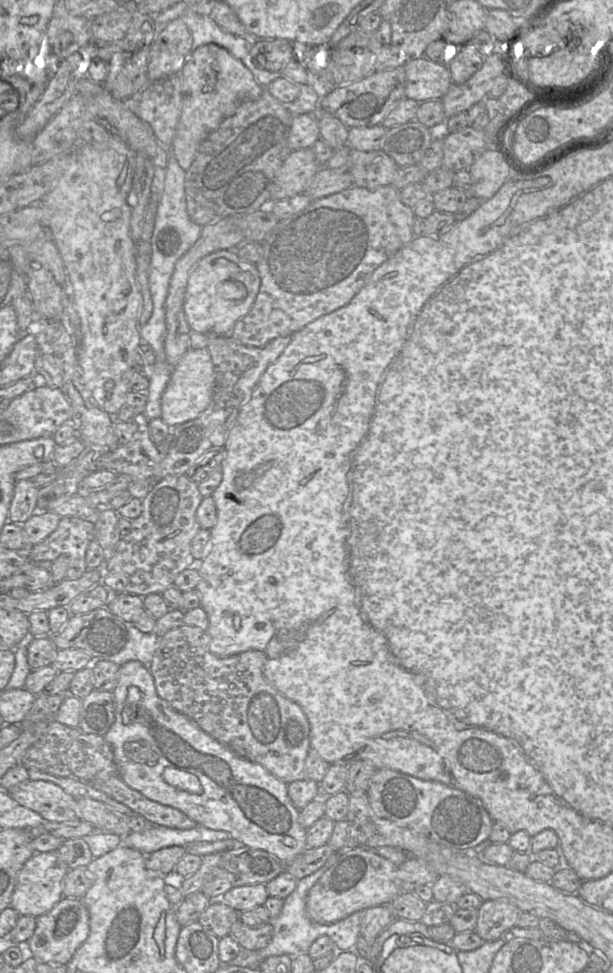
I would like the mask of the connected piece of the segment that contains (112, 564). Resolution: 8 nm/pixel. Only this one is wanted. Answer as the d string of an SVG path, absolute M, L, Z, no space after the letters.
M186 474L182 475L169 475L161 479L159 482L154 484L149 492L145 495L142 499L142 513L132 520L132 529L127 536L121 538L120 542L118 543L113 556L106 560L103 565L103 580L102 584L104 584L108 590L112 594L131 594L131 595L138 595L140 597L145 597L149 594L158 593L161 594L168 588L174 586L174 581L176 577L181 573L183 570L195 566L195 559L192 555L192 540L198 530L201 528L200 524L196 518L196 511L198 506L202 501L202 496L198 490L198 484L189 479Z

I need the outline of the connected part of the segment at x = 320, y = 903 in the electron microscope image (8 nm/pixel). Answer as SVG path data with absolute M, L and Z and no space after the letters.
M355 847L342 849L338 853L337 861L320 877L309 890L306 900L306 912L308 917L319 924L332 924L349 915L370 907L390 904L400 893L396 884L396 872L398 866L390 860L377 854L374 849Z

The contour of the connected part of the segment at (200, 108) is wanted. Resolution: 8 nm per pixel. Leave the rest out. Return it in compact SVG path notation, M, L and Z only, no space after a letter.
M213 43L191 51L179 76L182 108L171 152L186 172L191 167L201 142L216 130L224 119L232 116L241 103L257 100L265 87L256 81L251 71L239 59L227 49Z

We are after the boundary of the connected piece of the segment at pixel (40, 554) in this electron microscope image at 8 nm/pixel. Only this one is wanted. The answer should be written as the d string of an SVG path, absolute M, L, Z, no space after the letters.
M62 517L57 529L45 540L26 551L33 562L53 562L60 555L67 555L69 565L66 579L79 579L87 570L86 552L95 539L95 527L92 522L77 517Z

